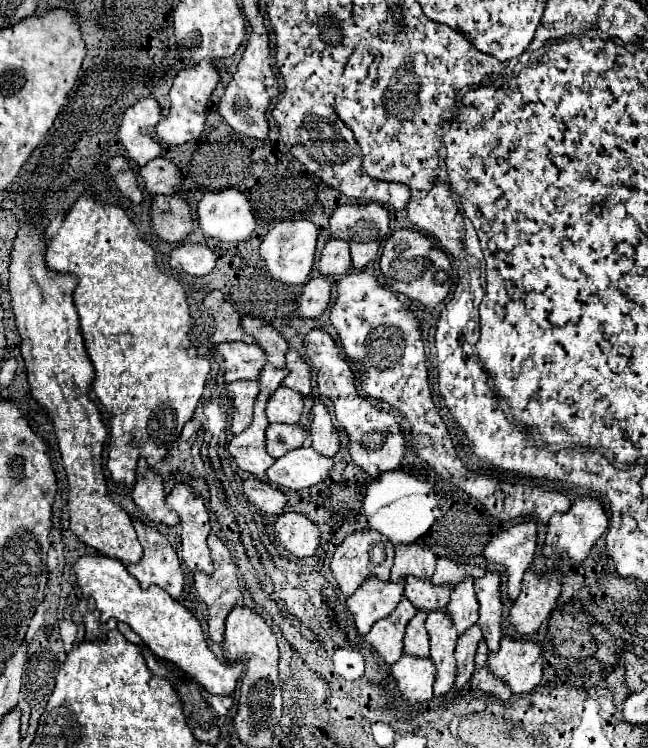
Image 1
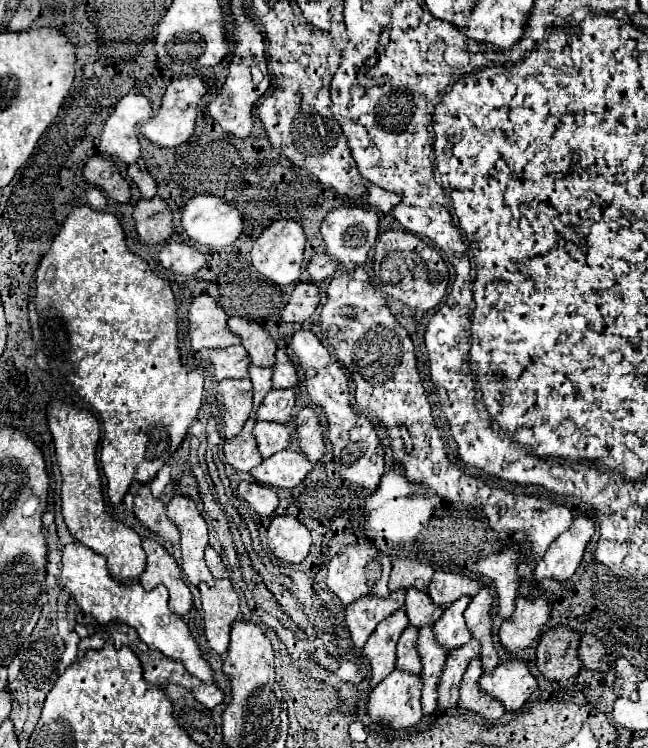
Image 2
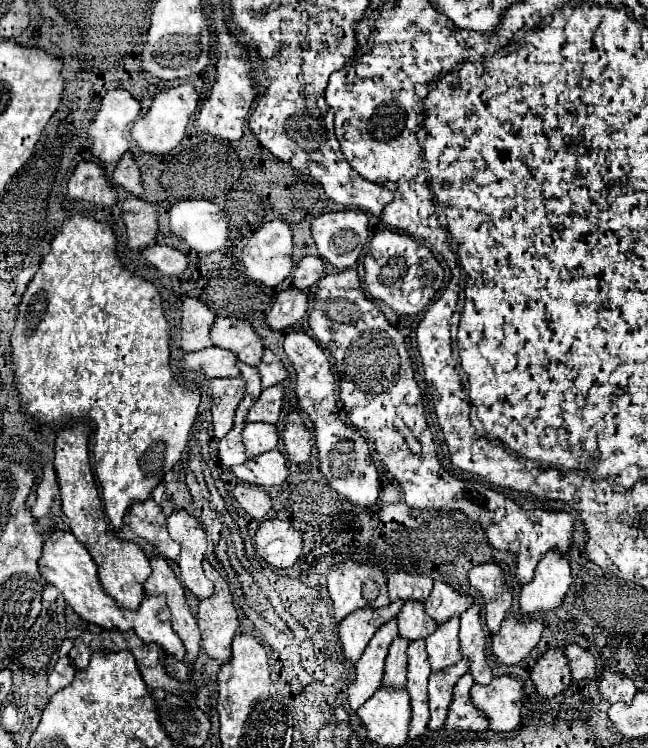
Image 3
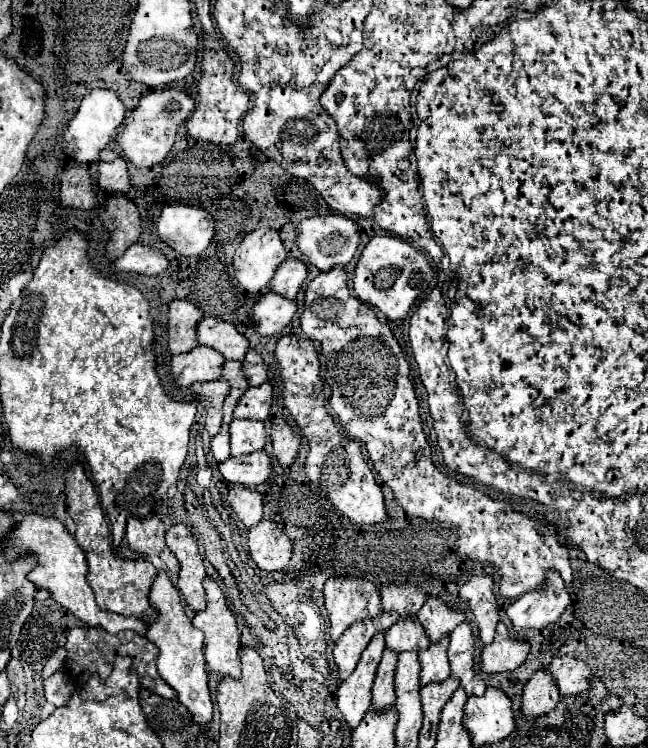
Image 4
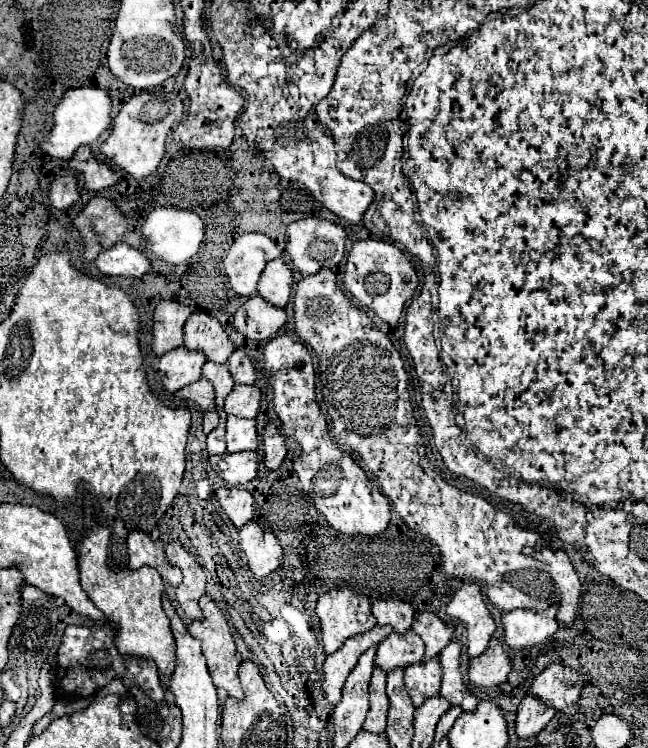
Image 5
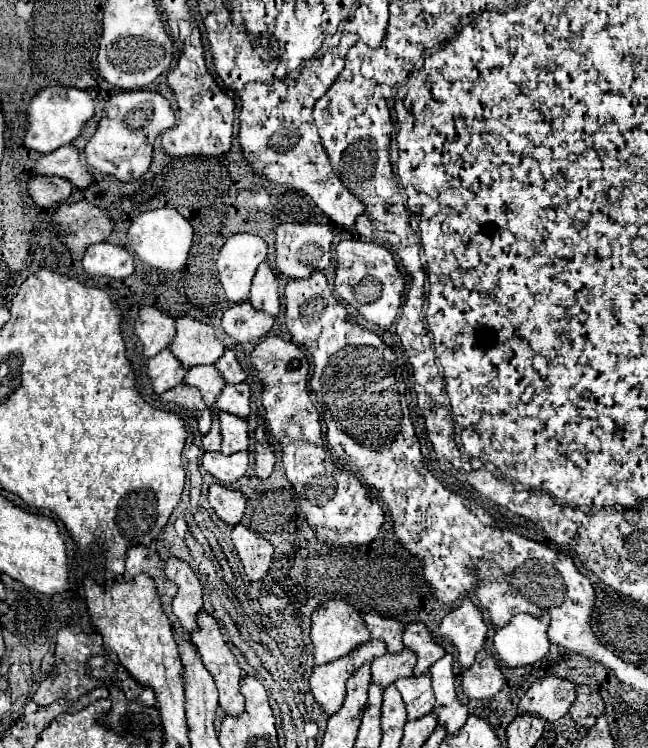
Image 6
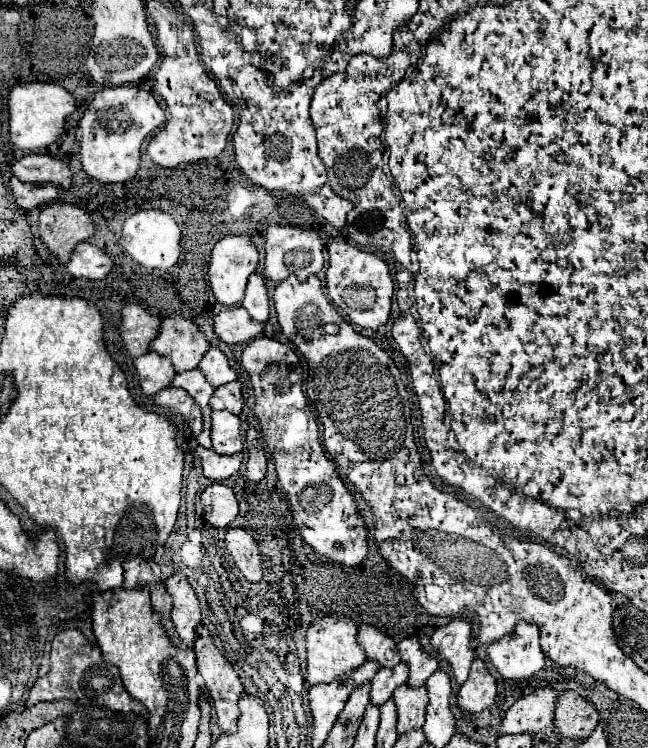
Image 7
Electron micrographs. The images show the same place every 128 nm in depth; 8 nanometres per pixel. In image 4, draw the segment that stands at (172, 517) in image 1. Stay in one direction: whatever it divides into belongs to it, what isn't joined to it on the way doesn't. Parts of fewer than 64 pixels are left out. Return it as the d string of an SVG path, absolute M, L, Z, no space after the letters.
M148 514L146 518L128 518L126 524L126 540L128 544L140 552L144 558L160 558L168 572L176 574L178 572L178 560L176 556L168 550L164 542L166 528L162 520L156 514Z

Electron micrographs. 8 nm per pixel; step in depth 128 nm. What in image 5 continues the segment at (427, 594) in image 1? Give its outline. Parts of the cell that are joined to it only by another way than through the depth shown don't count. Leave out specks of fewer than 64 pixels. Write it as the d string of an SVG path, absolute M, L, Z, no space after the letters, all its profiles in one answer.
M408 630L404 634L392 632L388 638L384 638L378 646L376 654L376 666L390 672L398 666L410 666L424 656L424 642L416 632Z

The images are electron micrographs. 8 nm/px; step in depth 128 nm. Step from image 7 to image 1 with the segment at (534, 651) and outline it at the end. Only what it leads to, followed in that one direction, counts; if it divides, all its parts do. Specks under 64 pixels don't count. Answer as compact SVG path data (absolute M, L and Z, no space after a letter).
M578 498L568 512L560 512L556 516L552 516L550 524L548 524L548 540L544 546L544 554L552 556L552 554L566 554L570 564L578 564L582 562L590 548L598 542L598 538L606 532L608 528L608 516L604 512L604 506L598 498Z

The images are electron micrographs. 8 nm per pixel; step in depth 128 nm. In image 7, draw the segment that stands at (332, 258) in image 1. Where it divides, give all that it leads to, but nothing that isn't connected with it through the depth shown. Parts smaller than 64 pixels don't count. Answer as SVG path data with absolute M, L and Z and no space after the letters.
M254 272L250 276L242 306L248 310L248 314L254 320L258 320L258 322L268 320L268 316L270 316L270 300L268 300L268 292L266 292L266 280L262 278L262 274Z

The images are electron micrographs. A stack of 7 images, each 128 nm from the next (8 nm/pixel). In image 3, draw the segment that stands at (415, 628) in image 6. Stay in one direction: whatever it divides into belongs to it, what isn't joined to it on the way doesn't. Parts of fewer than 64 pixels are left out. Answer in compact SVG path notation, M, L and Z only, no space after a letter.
M434 582L430 596L424 602L428 616L432 616L438 624L450 620L454 614L462 614L474 602L474 596L460 594L456 588L448 586L446 582Z

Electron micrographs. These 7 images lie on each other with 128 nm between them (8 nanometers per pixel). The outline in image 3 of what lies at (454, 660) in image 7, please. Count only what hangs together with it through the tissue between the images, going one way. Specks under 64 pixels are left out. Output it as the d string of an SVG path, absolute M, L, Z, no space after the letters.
M494 562L478 564L468 572L472 588L482 596L486 606L486 626L490 632L498 632L506 610L512 606L512 592L506 584L502 568Z

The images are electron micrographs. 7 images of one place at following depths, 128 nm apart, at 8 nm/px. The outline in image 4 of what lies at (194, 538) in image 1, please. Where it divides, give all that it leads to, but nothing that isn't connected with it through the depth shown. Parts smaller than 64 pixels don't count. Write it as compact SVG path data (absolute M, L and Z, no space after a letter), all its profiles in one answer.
M174 524L166 532L166 544L172 550L172 554L180 560L180 572L178 572L178 588L186 602L194 608L194 612L200 612L206 608L206 596L202 580L206 576L202 556L198 552L198 544L186 524Z

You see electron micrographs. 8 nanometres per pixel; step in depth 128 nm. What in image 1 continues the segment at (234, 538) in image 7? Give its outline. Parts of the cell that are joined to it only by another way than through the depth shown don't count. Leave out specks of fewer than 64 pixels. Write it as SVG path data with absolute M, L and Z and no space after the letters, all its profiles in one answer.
M282 514L274 528L280 544L296 556L312 556L320 544L320 528L304 514Z

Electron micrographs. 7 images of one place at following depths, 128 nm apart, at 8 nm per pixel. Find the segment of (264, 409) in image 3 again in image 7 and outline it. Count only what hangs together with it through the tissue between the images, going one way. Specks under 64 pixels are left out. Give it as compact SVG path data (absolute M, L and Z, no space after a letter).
M236 380L236 382L228 382L220 388L216 388L214 396L210 400L210 406L212 406L212 410L228 410L228 412L240 416L242 406L244 406L242 384Z

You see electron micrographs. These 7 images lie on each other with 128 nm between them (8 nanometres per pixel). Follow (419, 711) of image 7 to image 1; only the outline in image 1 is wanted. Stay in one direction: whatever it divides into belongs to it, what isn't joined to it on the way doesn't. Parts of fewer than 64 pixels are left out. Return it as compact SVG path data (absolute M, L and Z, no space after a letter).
M462 580L460 584L454 586L452 594L450 594L450 602L446 606L446 610L452 616L452 622L456 626L456 630L462 634L466 628L470 628L472 624L476 624L478 620L478 600L474 594L474 580Z

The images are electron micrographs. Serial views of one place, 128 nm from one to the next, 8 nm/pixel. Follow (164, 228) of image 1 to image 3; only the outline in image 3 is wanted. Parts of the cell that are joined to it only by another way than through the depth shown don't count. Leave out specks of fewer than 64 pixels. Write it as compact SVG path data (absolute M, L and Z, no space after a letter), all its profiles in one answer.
M140 198L124 200L122 218L128 228L128 246L132 250L154 244L158 234L158 208Z

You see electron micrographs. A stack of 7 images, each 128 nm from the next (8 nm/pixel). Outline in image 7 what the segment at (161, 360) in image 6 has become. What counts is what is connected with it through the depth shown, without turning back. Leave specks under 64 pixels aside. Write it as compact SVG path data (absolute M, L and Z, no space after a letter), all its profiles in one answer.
M148 352L147 355L136 358L136 370L142 384L142 392L146 396L154 396L164 386L172 384L172 378L176 376L172 362L168 358L162 358L156 352Z

